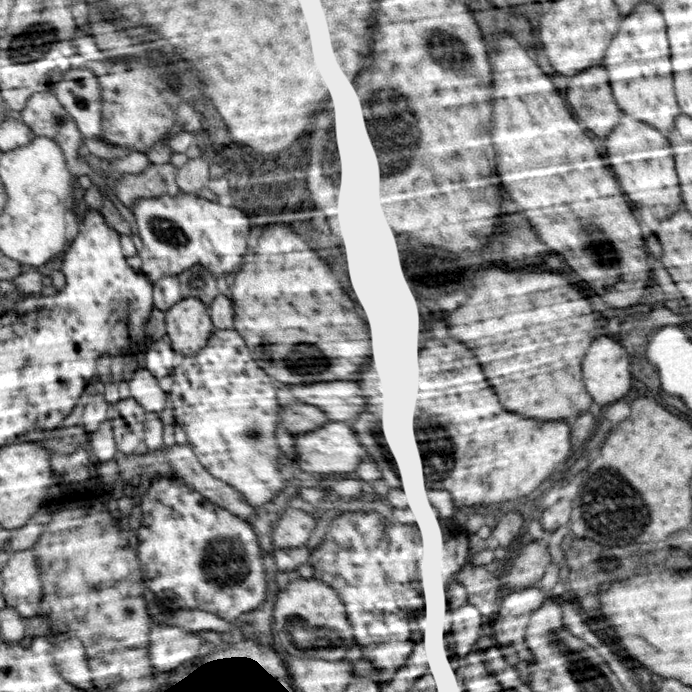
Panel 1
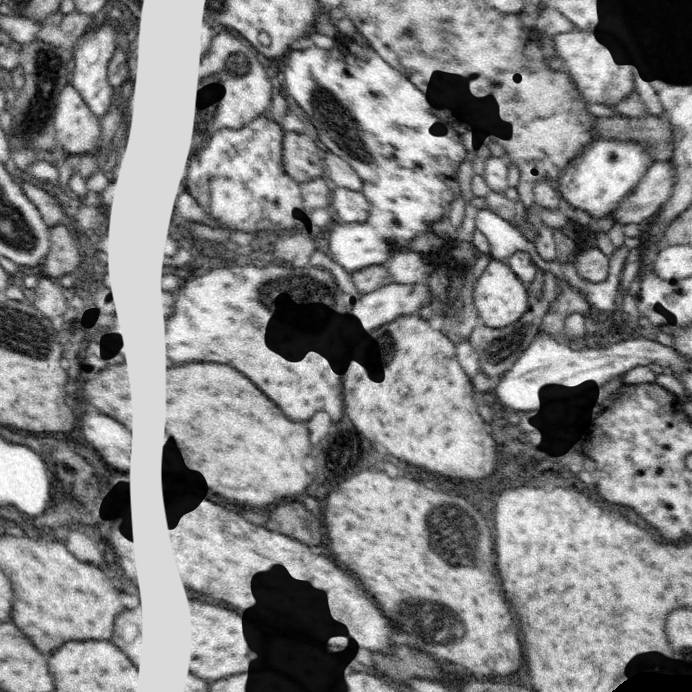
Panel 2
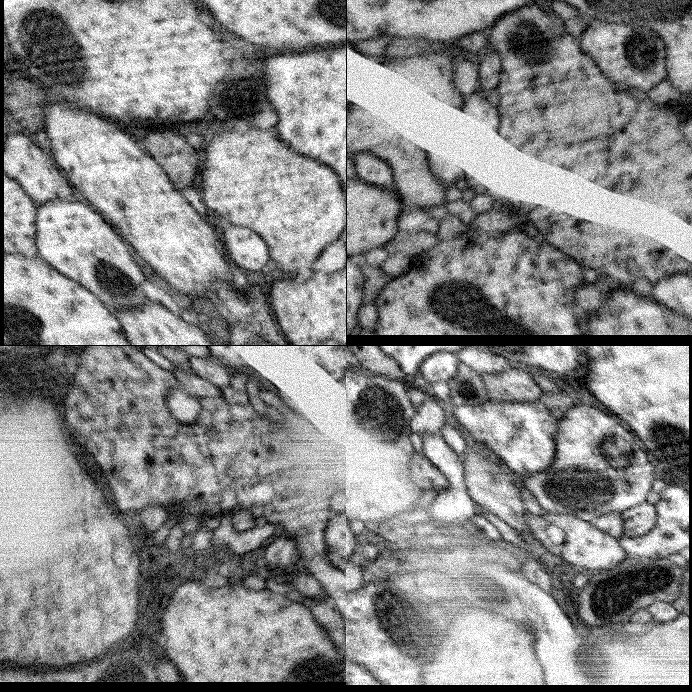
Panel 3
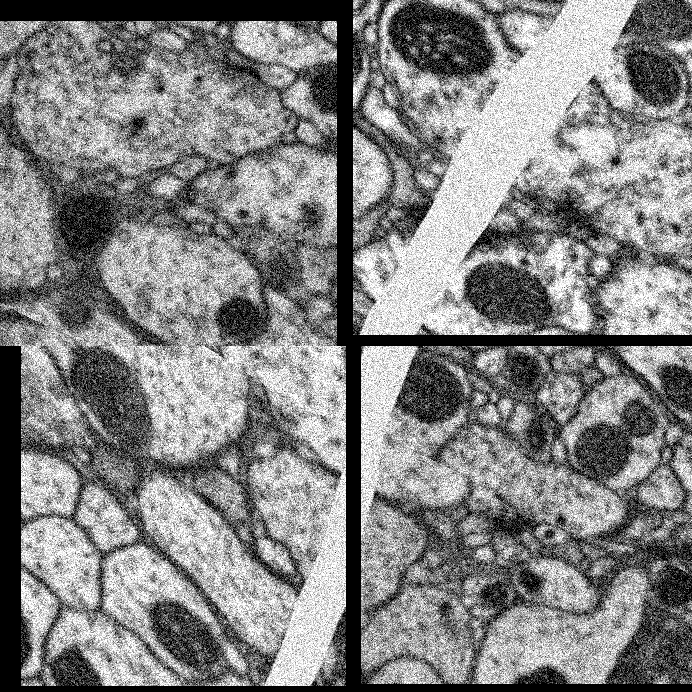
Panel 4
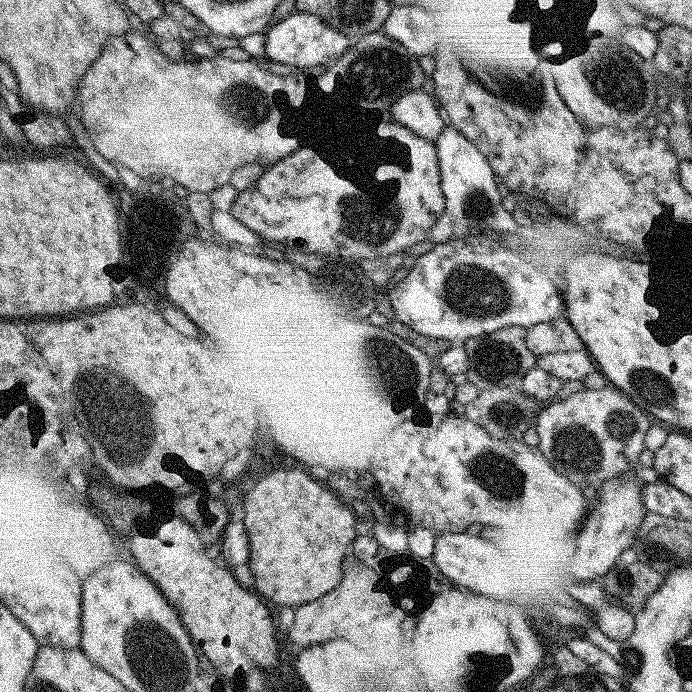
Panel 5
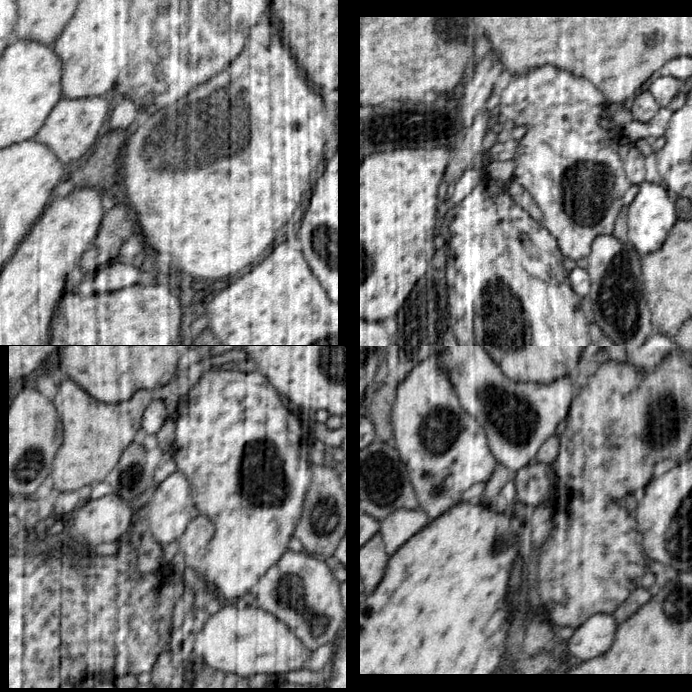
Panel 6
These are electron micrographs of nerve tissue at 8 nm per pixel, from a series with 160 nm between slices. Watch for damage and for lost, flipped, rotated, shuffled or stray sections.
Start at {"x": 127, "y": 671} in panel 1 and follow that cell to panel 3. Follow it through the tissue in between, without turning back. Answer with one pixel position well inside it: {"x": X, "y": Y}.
{"x": 618, "y": 159}

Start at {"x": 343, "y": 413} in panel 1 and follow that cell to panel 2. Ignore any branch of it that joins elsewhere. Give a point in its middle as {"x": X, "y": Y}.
{"x": 385, "y": 304}

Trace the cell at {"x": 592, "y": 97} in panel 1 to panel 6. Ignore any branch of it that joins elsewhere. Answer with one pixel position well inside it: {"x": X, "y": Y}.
{"x": 71, "y": 128}

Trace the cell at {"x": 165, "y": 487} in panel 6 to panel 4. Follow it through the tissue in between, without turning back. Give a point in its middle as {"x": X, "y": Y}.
{"x": 543, "y": 581}

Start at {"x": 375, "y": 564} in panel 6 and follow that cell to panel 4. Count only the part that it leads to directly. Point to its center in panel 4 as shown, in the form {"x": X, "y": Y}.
{"x": 576, "y": 361}

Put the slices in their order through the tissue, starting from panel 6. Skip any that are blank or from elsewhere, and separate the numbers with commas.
6, 5, 4, 3, 2, 1

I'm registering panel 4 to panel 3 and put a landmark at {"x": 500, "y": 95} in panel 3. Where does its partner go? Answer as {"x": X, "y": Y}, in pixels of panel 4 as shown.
{"x": 407, "y": 92}

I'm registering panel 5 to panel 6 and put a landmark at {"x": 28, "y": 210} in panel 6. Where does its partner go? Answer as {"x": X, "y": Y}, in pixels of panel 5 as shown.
{"x": 148, "y": 609}

